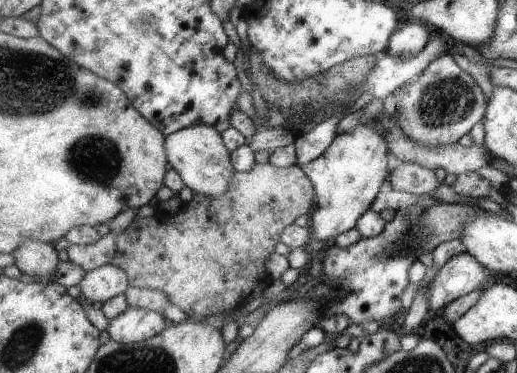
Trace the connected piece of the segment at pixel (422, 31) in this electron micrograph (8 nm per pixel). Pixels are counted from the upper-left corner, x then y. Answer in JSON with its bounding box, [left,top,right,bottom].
[386,19,431,59]

